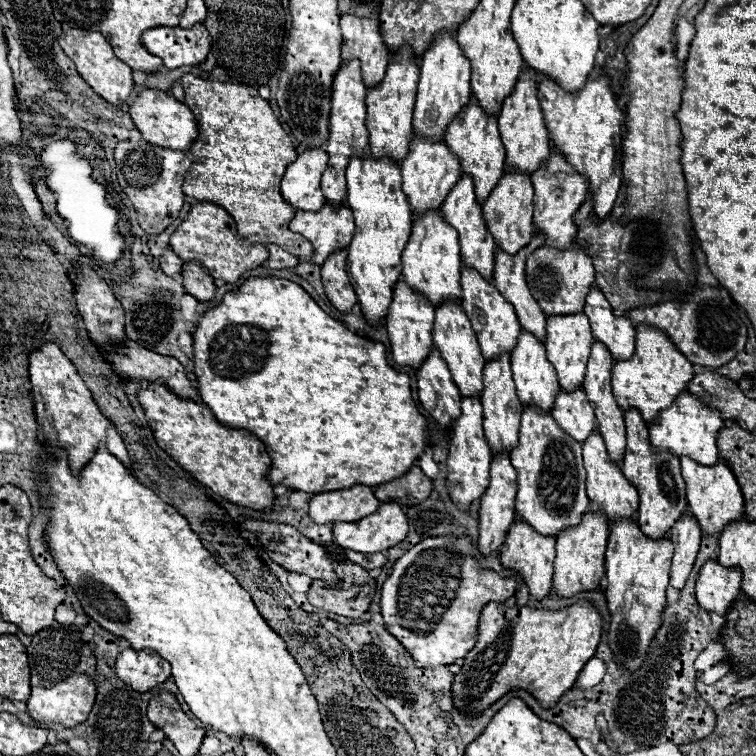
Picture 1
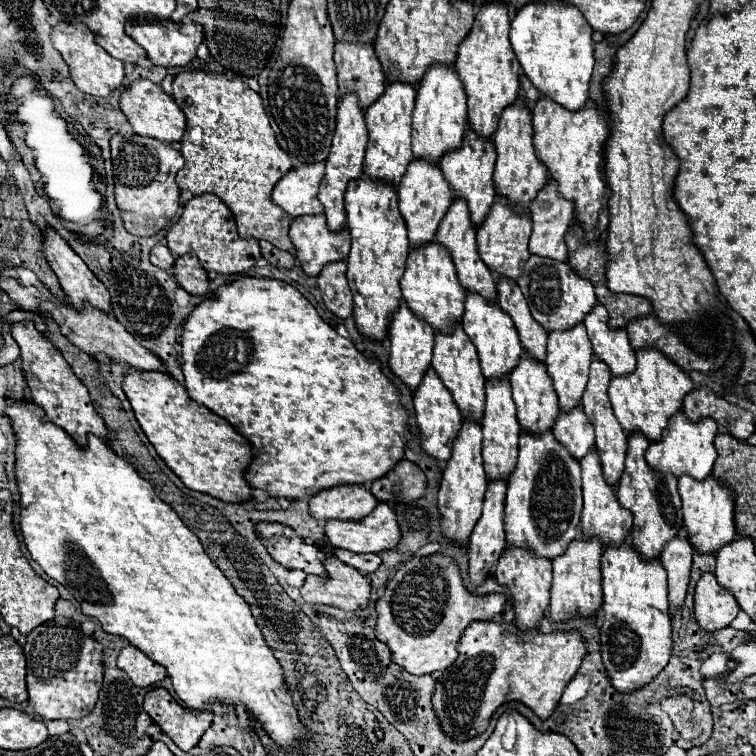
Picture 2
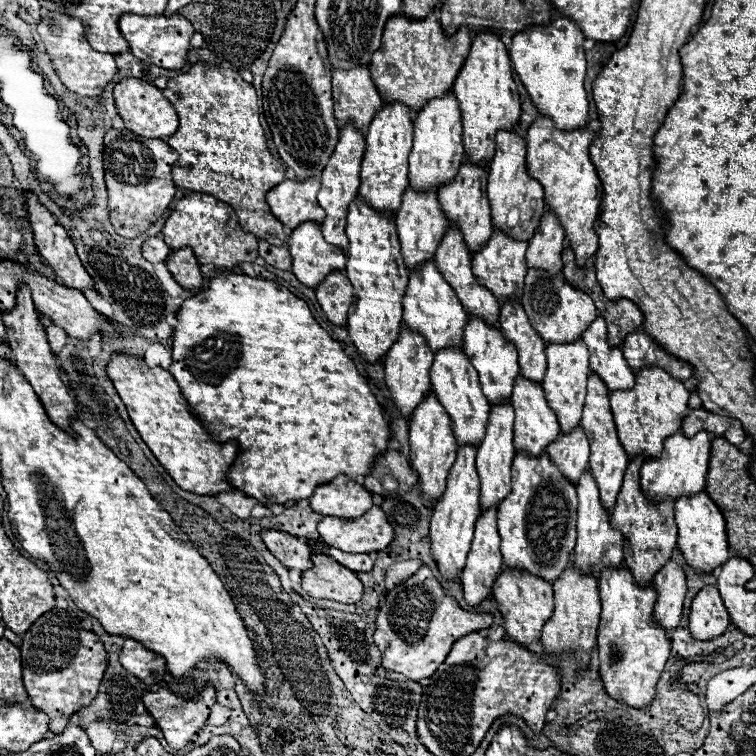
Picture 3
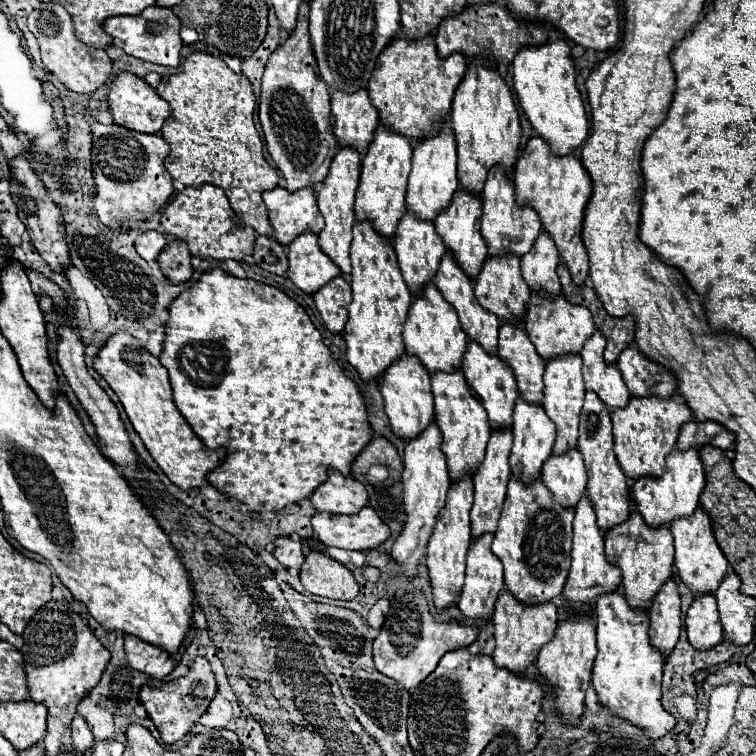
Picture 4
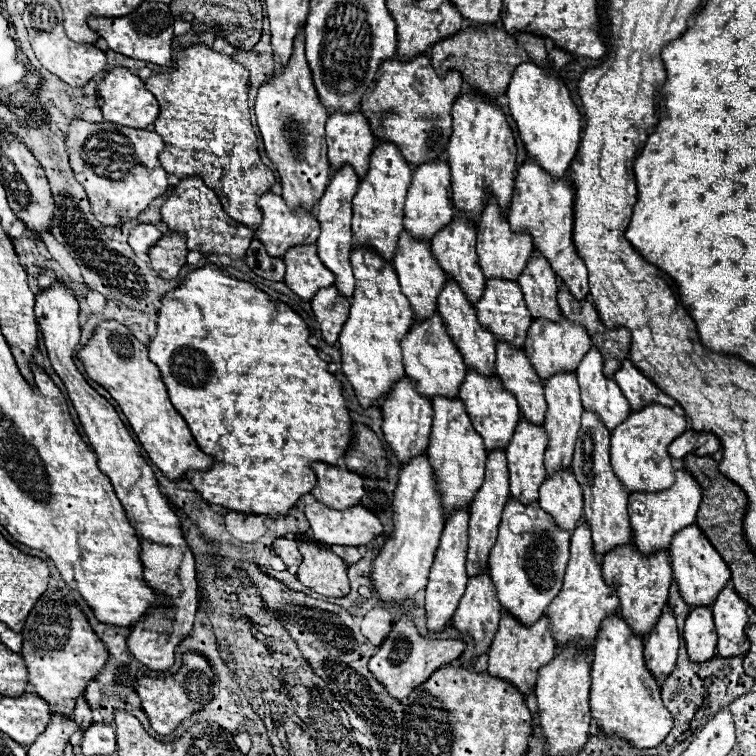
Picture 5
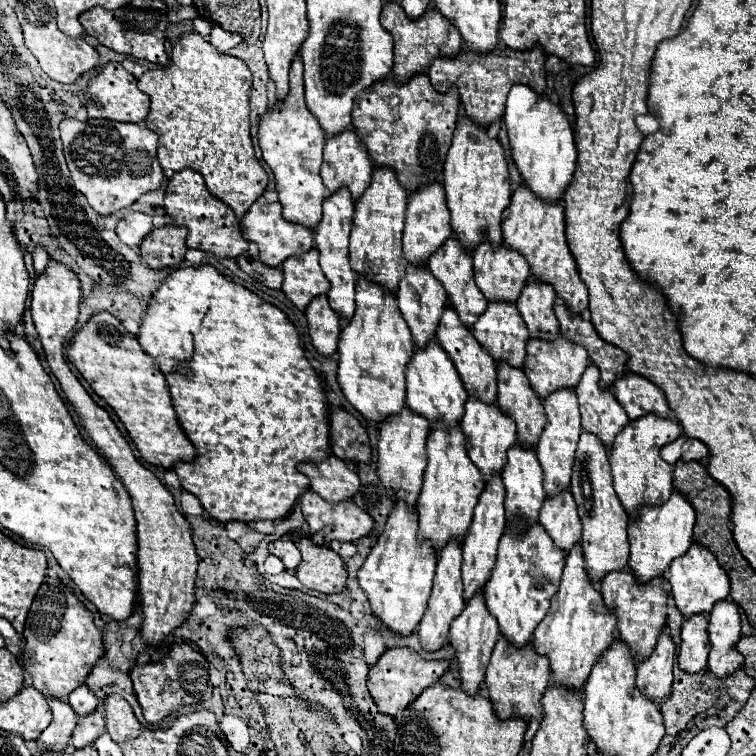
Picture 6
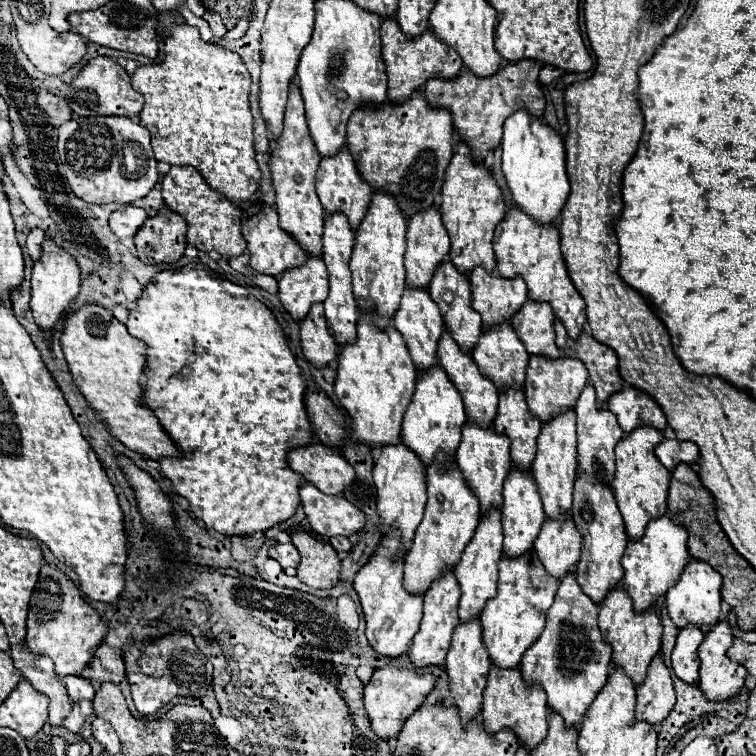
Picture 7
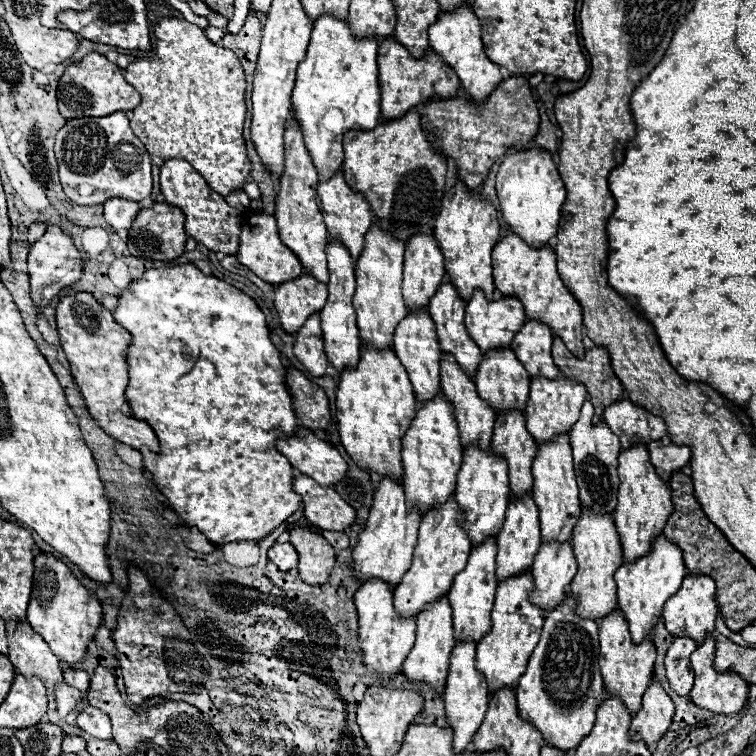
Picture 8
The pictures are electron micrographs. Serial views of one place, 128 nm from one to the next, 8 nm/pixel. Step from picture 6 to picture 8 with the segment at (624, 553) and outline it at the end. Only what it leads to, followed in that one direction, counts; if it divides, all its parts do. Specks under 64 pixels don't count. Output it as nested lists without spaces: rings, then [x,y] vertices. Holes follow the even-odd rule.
[[[582,510],[572,536],[572,550],[578,562],[578,572],[570,584],[570,594],[576,598],[576,614],[588,620],[600,620],[616,608],[616,584],[614,572],[624,562],[618,532],[614,528],[612,516],[596,516]]]

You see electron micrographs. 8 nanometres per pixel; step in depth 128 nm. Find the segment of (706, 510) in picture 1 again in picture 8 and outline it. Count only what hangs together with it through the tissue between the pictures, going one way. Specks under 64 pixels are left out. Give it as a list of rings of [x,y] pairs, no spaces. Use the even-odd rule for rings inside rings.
[[[686,576],[680,592],[668,598],[668,602],[664,604],[662,620],[666,624],[666,630],[674,638],[692,638],[696,644],[704,642],[710,634],[714,634],[714,620],[718,614],[714,592],[716,592],[716,584],[708,576]]]

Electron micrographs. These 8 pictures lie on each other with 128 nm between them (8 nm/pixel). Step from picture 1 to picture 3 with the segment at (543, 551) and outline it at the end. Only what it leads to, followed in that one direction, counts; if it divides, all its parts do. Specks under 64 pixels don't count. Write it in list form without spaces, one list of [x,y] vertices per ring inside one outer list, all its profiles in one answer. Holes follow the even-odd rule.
[[[506,568],[496,578],[496,582],[492,586],[492,596],[498,602],[498,612],[502,616],[502,624],[504,624],[504,632],[506,632],[504,640],[512,640],[516,644],[522,644],[524,648],[528,648],[536,638],[540,638],[542,626],[554,614],[552,584],[548,584],[546,580],[532,576],[528,572]]]

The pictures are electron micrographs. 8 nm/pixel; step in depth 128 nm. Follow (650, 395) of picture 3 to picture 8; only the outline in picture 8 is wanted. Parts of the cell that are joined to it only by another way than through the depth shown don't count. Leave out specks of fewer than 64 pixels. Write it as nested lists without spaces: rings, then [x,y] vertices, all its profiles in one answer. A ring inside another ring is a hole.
[[[644,444],[624,450],[618,462],[620,462],[618,464],[620,488],[618,488],[618,506],[614,512],[614,524],[622,542],[624,560],[636,562],[636,558],[652,550],[652,542],[656,540],[656,536],[662,534],[674,506],[670,500],[670,488],[660,480],[658,474],[654,474],[654,468],[648,460],[648,452]]]

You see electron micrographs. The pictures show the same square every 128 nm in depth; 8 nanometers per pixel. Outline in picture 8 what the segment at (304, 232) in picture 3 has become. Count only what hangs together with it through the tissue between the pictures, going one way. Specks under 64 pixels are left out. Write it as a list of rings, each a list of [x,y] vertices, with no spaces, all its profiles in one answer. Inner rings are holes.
[[[302,274],[298,280],[280,284],[276,288],[274,308],[282,330],[286,334],[296,334],[314,312],[324,308],[326,294],[326,286],[316,282],[310,274]]]

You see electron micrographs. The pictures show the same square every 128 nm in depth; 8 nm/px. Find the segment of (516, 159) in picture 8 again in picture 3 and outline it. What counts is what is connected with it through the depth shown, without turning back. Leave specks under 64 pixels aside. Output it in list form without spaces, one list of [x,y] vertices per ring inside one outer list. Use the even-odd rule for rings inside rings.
[[[558,18],[548,26],[528,28],[512,38],[510,58],[514,72],[524,84],[532,104],[540,116],[550,118],[558,130],[578,130],[588,122],[588,98],[584,90],[586,60],[584,60],[584,34],[568,18]]]

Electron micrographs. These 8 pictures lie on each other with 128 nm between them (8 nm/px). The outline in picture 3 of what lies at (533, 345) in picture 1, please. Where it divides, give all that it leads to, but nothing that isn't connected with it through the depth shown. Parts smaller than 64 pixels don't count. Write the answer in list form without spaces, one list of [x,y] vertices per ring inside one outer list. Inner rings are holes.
[[[518,376],[514,382],[510,402],[512,402],[514,412],[516,412],[516,422],[514,422],[514,448],[516,448],[516,452],[526,452],[528,456],[532,456],[532,454],[540,456],[560,434],[556,414],[548,408],[542,386]]]

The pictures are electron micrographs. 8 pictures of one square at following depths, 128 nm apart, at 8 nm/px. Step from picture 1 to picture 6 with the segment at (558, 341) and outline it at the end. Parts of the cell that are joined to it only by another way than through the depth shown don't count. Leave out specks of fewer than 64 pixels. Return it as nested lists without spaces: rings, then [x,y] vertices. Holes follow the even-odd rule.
[[[558,390],[550,394],[544,400],[546,408],[546,426],[540,436],[540,442],[536,444],[536,456],[538,462],[544,470],[544,492],[546,496],[556,496],[570,486],[570,476],[572,476],[572,464],[574,464],[574,452],[580,436],[580,412],[578,412],[578,402],[576,402],[576,392],[574,390]]]

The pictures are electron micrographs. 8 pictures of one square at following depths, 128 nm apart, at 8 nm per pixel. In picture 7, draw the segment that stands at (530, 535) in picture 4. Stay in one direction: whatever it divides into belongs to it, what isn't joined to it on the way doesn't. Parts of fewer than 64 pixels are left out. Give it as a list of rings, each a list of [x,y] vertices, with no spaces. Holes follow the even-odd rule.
[[[528,550],[520,558],[502,558],[500,566],[500,580],[498,580],[498,594],[492,598],[480,614],[484,646],[494,666],[510,670],[516,668],[532,642],[542,634],[546,612],[554,602],[554,594],[558,590],[558,580],[550,578],[540,560],[536,560],[534,550]]]

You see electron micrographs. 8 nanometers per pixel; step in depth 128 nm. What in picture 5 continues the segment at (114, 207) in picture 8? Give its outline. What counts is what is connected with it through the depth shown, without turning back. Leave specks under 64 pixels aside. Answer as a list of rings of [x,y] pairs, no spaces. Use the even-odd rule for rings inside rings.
[[[140,224],[140,226],[136,226],[136,228],[130,232],[128,244],[132,246],[132,250],[134,250],[138,256],[146,256],[148,248],[154,246],[160,236],[162,236],[162,232],[158,232],[154,224]]]

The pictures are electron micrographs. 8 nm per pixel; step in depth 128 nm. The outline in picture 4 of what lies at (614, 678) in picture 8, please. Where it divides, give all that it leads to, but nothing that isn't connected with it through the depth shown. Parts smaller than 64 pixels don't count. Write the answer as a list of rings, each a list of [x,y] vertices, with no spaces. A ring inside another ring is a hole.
[[[632,512],[624,524],[606,532],[604,542],[608,562],[618,566],[622,572],[622,594],[628,606],[634,610],[650,610],[656,594],[672,574],[674,544],[668,526],[650,528],[644,524],[644,520],[640,520],[636,512]]]

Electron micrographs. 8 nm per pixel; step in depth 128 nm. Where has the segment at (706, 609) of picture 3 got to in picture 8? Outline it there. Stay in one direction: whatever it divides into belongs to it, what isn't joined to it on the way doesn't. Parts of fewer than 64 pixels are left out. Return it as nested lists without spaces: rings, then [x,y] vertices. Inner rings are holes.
[[[676,638],[666,652],[666,660],[664,660],[666,678],[668,678],[670,688],[678,696],[688,696],[688,692],[692,690],[694,674],[690,668],[690,654],[696,648],[698,646],[690,638]]]

